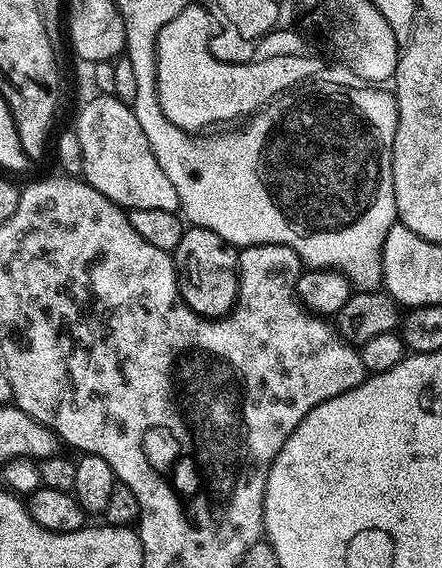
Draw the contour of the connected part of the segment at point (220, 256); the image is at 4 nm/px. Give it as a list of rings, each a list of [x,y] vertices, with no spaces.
[[[188,226],[174,249],[173,258],[179,296],[192,316],[222,319],[231,314],[239,297],[239,251],[232,243],[217,237],[213,229]]]

